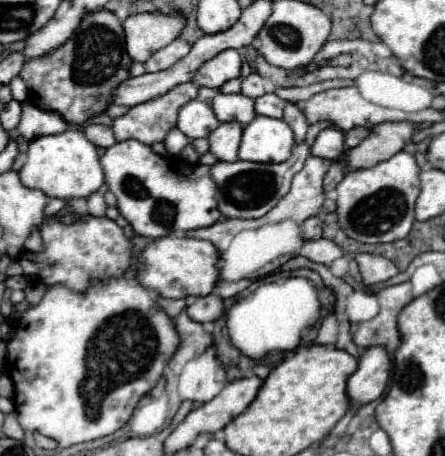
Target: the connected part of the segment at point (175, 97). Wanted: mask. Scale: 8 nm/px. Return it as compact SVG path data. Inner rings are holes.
M183 83L163 95L159 95L157 99L151 99L151 101L145 101L145 103L139 103L135 107L131 107L125 115L113 119L113 133L115 133L115 139L117 141L125 141L125 139L137 139L145 145L153 145L153 143L159 143L159 141L165 141L167 133L177 125L177 115L179 115L179 109L189 103L191 99L197 99L197 91L199 91L199 85L197 83Z

